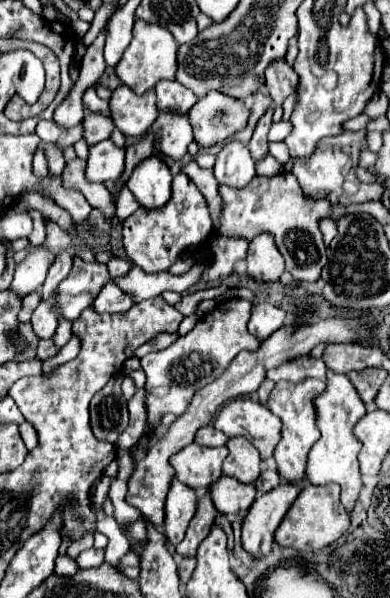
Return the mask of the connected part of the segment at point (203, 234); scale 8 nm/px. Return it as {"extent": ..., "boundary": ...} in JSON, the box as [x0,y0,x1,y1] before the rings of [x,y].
{"extent":[124,174,214,272],"boundary":[[[176,174],[172,182],[172,198],[164,204],[164,208],[138,208],[132,216],[124,220],[124,248],[130,260],[138,264],[144,272],[160,272],[168,270],[174,260],[186,252],[190,246],[198,246],[210,238],[214,232],[208,204],[194,182],[184,174]]]}

